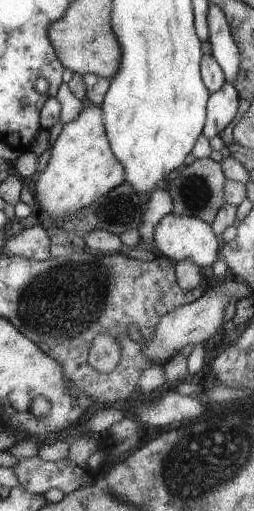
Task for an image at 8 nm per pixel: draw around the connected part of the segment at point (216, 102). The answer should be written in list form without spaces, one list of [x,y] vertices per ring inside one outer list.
[[[224,82],[207,99],[206,119],[202,133],[210,139],[218,135],[231,121],[238,107],[238,96],[230,82]]]

